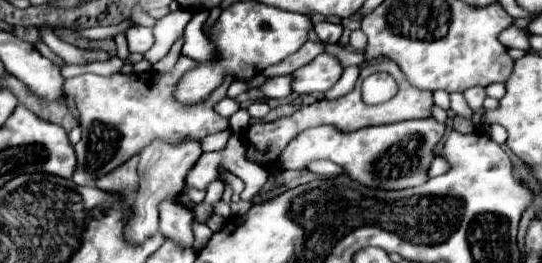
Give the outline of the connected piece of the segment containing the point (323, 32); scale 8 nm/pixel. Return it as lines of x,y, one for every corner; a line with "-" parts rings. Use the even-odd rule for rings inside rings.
318,22
318,24
314,24
314,30
316,30
318,38
326,44
336,44
342,34
342,26
332,24
332,22

